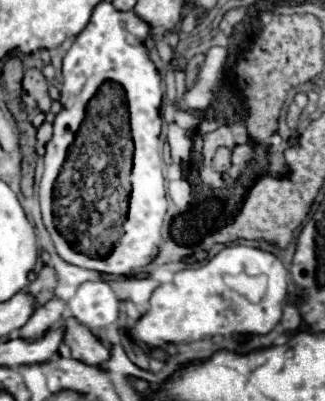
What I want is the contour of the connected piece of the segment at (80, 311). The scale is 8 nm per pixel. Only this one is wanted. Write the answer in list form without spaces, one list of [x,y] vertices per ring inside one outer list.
[[[105,281],[83,283],[67,303],[73,317],[89,329],[103,329],[117,321],[121,299]]]

